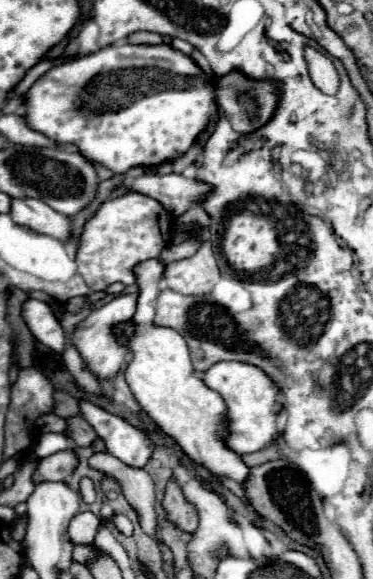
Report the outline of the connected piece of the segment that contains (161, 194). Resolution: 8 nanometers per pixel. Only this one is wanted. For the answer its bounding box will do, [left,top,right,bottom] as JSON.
[131,174,207,216]

